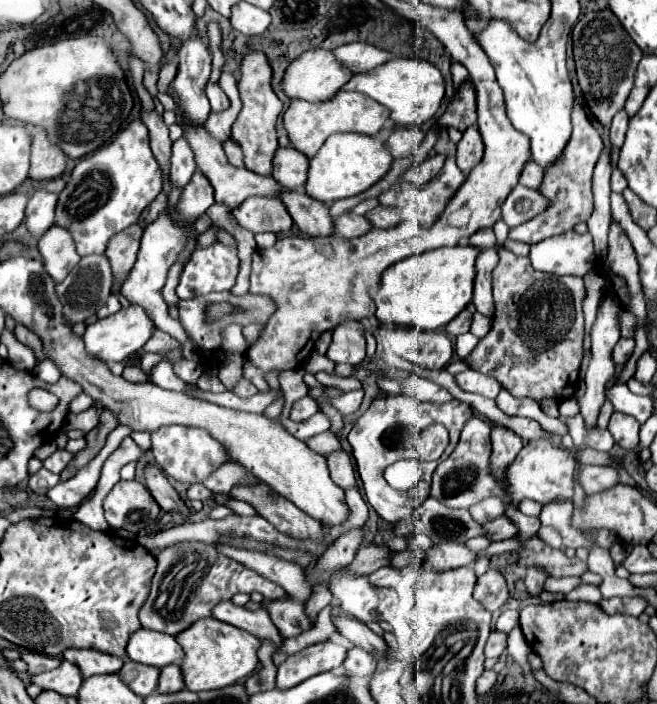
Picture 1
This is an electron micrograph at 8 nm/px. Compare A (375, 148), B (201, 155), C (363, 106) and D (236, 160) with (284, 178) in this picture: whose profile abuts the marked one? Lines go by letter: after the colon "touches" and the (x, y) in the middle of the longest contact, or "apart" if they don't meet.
A: touches (306, 174)
B: touches (277, 181)
C: touches (300, 151)
D: apart

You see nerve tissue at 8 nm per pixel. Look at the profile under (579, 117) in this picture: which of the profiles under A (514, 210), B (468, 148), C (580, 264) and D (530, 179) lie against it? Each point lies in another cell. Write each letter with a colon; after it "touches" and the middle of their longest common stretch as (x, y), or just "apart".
A: touches (537, 213)
B: apart
C: touches (551, 235)
D: touches (542, 179)

